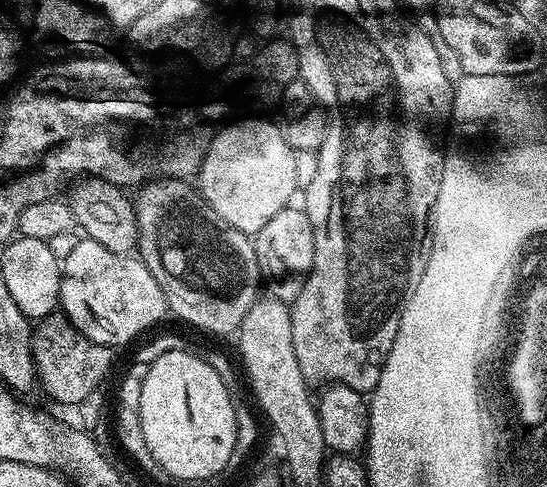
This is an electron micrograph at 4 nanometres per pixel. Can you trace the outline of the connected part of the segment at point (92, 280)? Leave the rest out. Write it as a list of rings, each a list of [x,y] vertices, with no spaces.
[[[84,236],[74,244],[74,252],[66,256],[60,275],[60,305],[64,317],[69,318],[90,340],[103,346],[119,348],[132,342],[143,330],[148,330],[163,314],[166,314],[164,293],[158,280],[146,268],[139,257],[110,252],[93,238]]]

